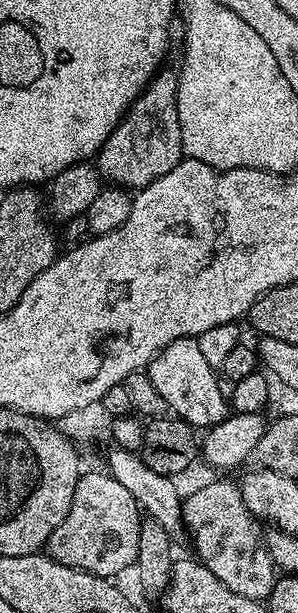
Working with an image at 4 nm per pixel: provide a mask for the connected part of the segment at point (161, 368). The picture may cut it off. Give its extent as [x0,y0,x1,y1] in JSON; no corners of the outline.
[145,336,229,430]

